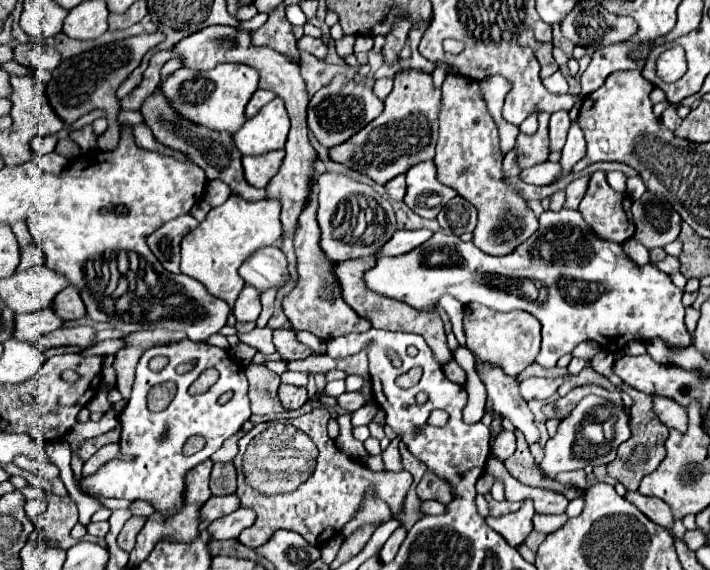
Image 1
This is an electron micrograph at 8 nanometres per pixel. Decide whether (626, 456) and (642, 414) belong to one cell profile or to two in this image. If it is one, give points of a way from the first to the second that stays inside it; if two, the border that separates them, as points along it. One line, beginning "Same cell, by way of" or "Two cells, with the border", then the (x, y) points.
Same cell, by way of (630, 446)

